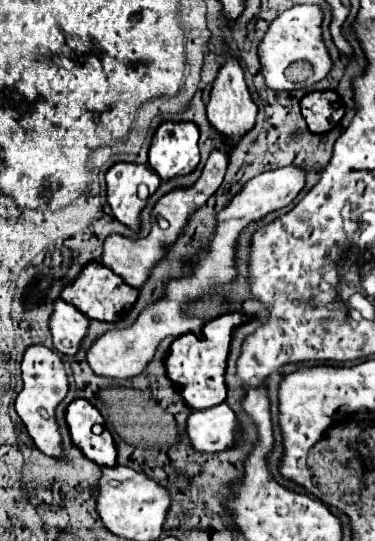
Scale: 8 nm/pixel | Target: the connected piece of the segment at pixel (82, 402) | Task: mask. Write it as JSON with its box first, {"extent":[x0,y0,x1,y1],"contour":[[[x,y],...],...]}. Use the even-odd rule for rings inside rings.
{"extent":[67,399,117,467],"contour":[[[75,399],[67,407],[67,425],[71,431],[73,443],[101,467],[111,467],[117,463],[117,447],[111,433],[105,429],[101,435],[95,435],[91,429],[95,423],[105,425],[99,409],[87,399]]]}

